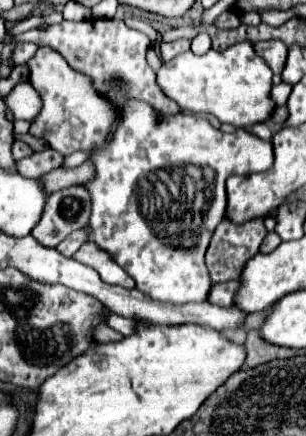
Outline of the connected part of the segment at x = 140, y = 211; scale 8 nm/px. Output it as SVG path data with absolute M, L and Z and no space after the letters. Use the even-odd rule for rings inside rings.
M41 46L27 68L29 82L43 102L29 132L47 140L47 144L63 156L77 150L91 152L89 160L95 166L95 178L83 184L91 198L93 234L69 234L57 250L65 256L73 256L83 242L93 240L99 248L117 258L119 266L135 280L135 288L153 300L171 304L207 300L211 280L203 256L215 226L223 220L225 180L231 174L267 172L273 164L271 144L245 128L227 134L213 128L205 118L183 112L161 118L153 106L137 102L135 98L125 100L125 106L117 106L97 94L93 82L73 70L69 62L49 46ZM183 164L215 170L211 194L203 208L195 208L195 202L183 202L185 206L179 206L173 198L167 200L159 192L155 192L155 196L151 192L149 196L149 172Z

